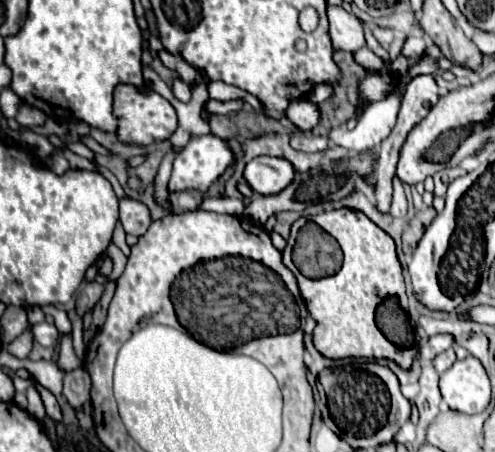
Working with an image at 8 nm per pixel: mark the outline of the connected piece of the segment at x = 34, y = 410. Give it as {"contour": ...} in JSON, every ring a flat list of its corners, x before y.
{"contour":[[28,393,28,413,32,413,40,421,46,417,46,411,38,393]]}

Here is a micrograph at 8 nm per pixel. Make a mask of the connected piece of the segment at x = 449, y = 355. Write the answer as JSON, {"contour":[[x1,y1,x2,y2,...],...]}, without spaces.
{"contour":[[448,349,448,351,440,353,440,355,436,355,436,359,434,359,434,367,436,367,438,373,444,373,448,367,452,367,454,361,456,361,456,353,454,353,452,349]]}

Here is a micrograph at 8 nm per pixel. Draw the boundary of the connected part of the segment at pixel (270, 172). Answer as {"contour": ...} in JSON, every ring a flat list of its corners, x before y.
{"contour":[[256,157,246,163,244,179,260,195,280,193,294,177,294,169,280,157]]}

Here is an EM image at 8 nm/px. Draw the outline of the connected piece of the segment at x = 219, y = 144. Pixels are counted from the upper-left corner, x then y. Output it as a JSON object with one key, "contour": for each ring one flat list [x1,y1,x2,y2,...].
{"contour":[[212,133,194,137,184,151,176,155,168,189,206,191,230,163,234,163,234,153,226,147,224,139]]}

